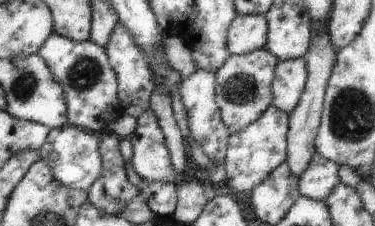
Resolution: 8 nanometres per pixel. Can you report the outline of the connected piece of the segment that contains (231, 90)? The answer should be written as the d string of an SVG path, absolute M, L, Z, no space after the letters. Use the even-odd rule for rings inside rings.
M268 49L255 50L244 56L230 55L215 74L216 104L230 136L248 128L271 105L271 84L278 61L271 52L268 52Z

